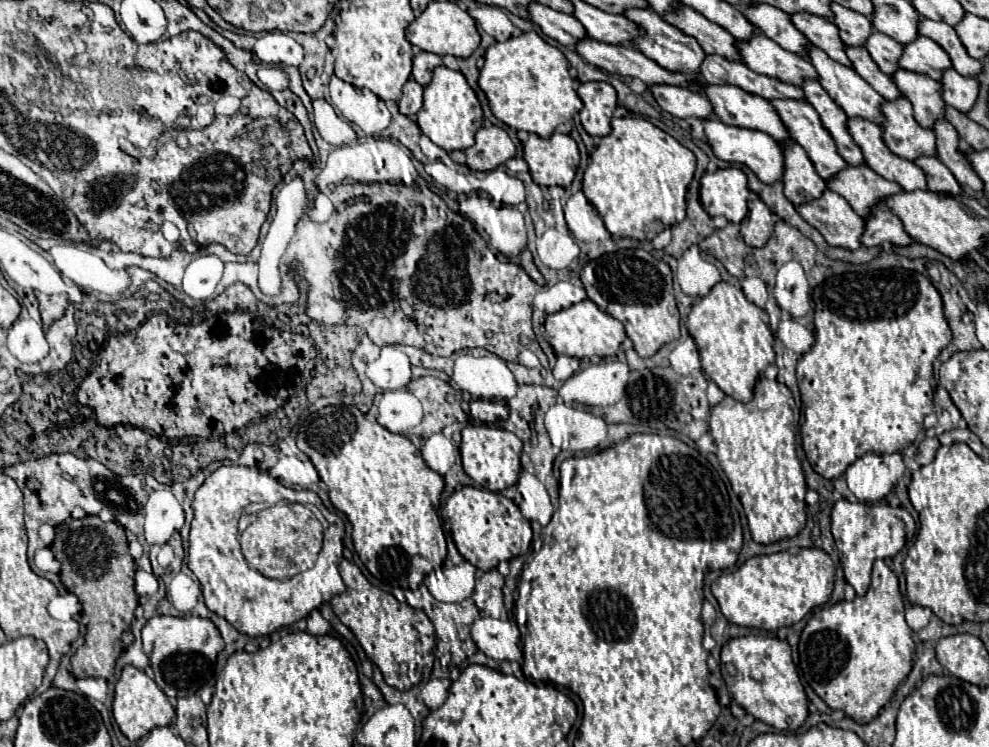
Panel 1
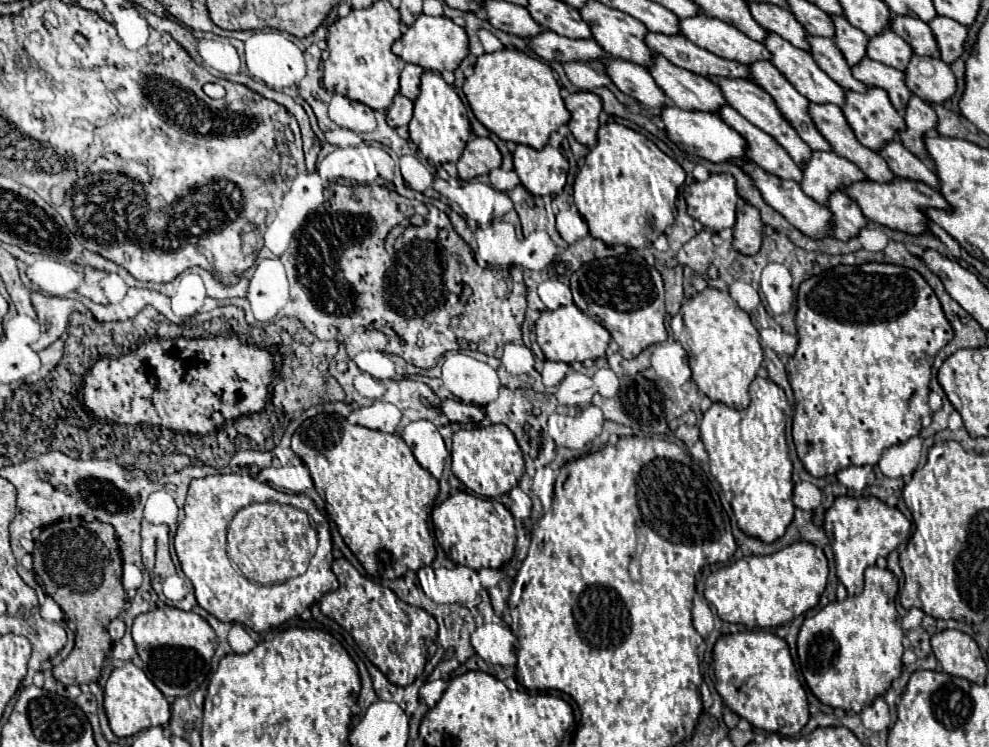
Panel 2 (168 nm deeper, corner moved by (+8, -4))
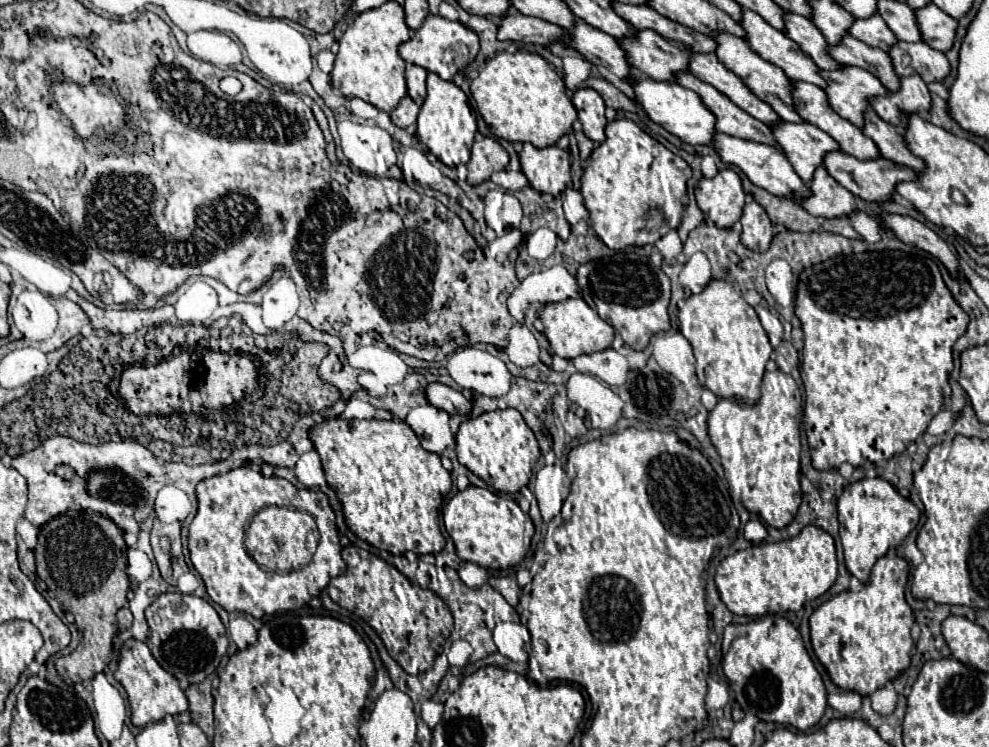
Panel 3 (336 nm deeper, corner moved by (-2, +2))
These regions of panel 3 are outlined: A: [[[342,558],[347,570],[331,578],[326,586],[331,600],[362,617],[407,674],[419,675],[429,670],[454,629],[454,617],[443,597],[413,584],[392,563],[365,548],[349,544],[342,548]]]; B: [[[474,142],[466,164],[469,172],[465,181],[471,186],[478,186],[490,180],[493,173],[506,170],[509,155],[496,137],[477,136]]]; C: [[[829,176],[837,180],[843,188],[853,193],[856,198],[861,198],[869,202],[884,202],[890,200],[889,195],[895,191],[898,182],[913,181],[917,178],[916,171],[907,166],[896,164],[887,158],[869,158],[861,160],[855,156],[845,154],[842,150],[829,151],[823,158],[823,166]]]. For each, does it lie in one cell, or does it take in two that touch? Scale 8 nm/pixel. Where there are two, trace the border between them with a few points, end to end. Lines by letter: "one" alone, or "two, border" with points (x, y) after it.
A: one
B: one
C: one

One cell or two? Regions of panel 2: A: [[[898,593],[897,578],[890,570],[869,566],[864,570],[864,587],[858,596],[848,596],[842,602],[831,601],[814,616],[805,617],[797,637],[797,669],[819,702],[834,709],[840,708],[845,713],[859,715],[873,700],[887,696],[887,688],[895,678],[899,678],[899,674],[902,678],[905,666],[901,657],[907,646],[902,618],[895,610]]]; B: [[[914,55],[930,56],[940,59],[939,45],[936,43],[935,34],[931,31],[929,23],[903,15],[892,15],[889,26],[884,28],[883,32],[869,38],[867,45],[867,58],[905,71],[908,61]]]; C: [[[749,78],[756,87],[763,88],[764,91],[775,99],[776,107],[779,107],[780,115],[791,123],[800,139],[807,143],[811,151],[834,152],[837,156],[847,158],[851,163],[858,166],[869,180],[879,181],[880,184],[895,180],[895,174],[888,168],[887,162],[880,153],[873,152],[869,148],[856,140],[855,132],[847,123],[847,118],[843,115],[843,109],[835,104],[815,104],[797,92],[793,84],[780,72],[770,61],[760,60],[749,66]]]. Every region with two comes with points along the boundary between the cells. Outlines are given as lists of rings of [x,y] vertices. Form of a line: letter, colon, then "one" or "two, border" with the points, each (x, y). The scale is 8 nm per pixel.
A: one
B: two, border (889, 26), (903, 40), (915, 54)
C: two, border (810, 103), (807, 106), (807, 112), (811, 121), (830, 145), (832, 151)

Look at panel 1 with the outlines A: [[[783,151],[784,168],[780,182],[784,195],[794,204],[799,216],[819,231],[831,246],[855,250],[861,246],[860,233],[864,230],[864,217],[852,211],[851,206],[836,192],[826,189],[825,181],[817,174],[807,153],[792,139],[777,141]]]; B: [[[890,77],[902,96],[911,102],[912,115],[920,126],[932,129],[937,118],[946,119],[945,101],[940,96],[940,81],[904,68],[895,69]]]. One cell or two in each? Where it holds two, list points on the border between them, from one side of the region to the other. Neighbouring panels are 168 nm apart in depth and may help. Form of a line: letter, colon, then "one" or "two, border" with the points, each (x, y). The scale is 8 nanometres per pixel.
A: two, border (825, 188), (818, 196), (809, 197), (805, 201), (794, 205)
B: one

